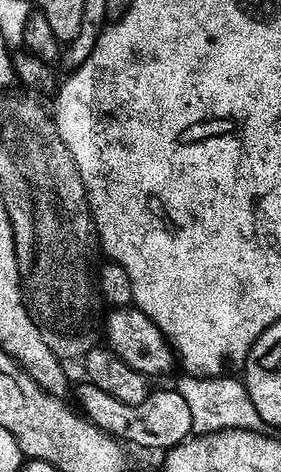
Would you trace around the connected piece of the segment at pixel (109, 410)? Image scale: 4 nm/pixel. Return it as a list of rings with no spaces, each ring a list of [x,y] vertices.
[[[84,384],[80,390],[80,406],[83,417],[104,433],[111,434],[113,438],[129,447],[130,445],[141,446],[144,450],[169,452],[183,445],[194,434],[190,408],[183,395],[177,391],[176,394],[172,390],[160,390],[157,394],[155,391],[149,393],[148,397],[137,406],[127,406],[108,394],[103,394],[98,387]]]

